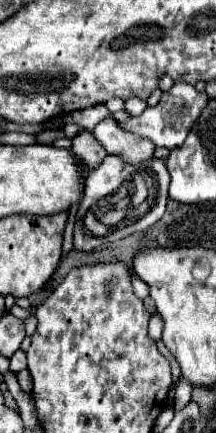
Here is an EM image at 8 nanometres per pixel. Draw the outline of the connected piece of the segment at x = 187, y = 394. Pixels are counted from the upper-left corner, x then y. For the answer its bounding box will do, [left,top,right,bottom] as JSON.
[173,378,191,412]

